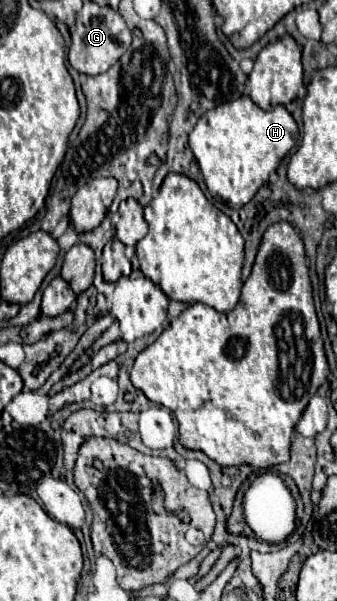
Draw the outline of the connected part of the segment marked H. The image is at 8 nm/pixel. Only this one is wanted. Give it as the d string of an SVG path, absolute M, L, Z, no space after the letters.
M240 97L206 111L188 135L188 141L208 191L218 195L230 209L240 209L252 201L256 191L268 181L270 173L296 145L298 125L284 107L264 111L250 97Z

